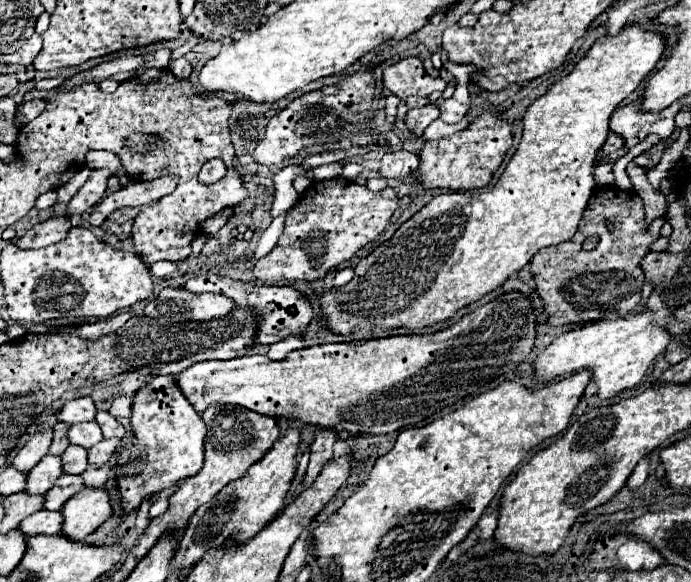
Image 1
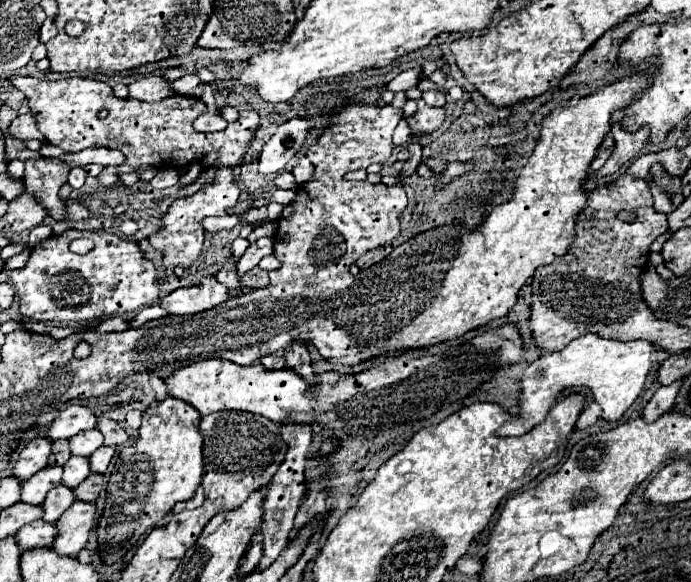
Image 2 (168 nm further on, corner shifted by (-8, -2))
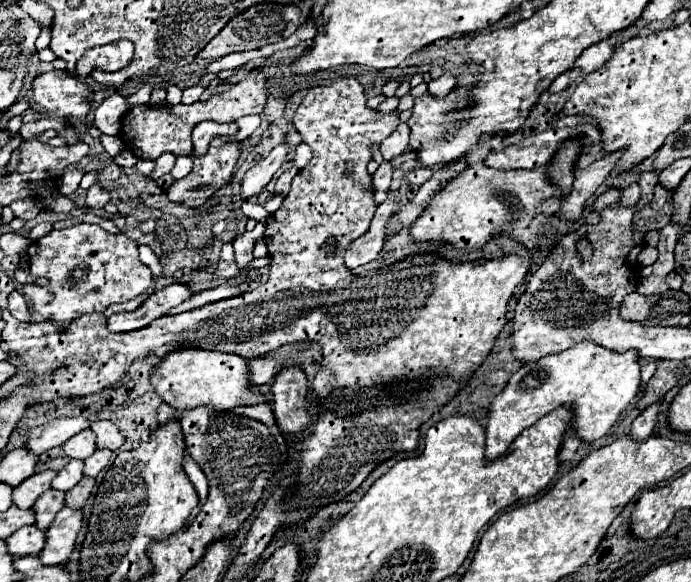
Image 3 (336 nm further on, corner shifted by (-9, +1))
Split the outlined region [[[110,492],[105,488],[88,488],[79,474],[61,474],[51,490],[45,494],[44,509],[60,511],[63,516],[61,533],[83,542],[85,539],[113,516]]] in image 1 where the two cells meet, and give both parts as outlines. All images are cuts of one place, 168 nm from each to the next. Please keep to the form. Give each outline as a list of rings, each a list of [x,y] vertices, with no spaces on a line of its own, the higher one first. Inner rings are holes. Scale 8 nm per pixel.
[[[61,474],[51,490],[45,494],[44,509],[60,511],[69,498],[86,488],[79,474]]]
[[[88,488],[80,490],[63,505],[61,533],[83,542],[85,539],[113,516],[110,492],[105,488]]]

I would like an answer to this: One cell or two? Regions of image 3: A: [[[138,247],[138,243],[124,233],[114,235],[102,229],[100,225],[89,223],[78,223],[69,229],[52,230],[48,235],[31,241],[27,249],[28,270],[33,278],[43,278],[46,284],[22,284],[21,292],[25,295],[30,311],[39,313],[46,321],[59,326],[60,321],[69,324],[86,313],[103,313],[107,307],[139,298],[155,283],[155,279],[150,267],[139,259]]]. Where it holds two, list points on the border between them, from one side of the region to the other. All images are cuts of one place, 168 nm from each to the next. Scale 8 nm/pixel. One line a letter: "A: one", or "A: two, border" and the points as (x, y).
A: one

